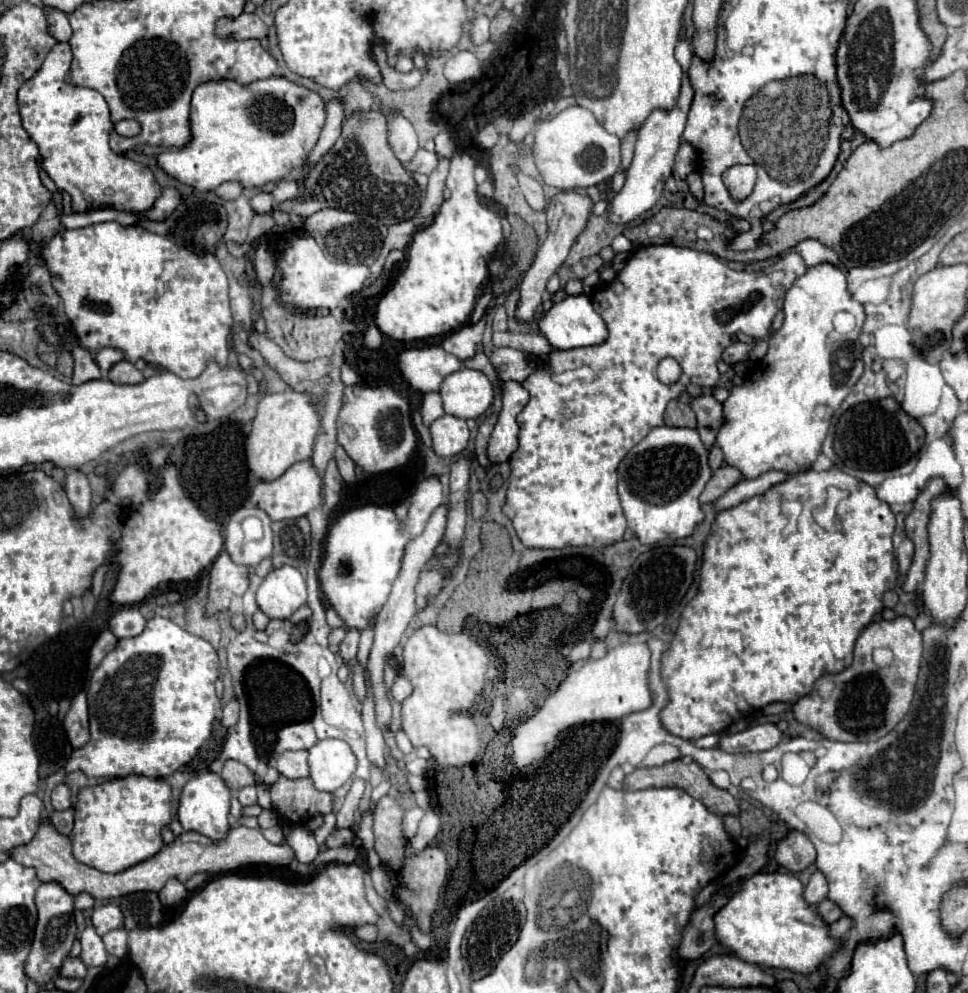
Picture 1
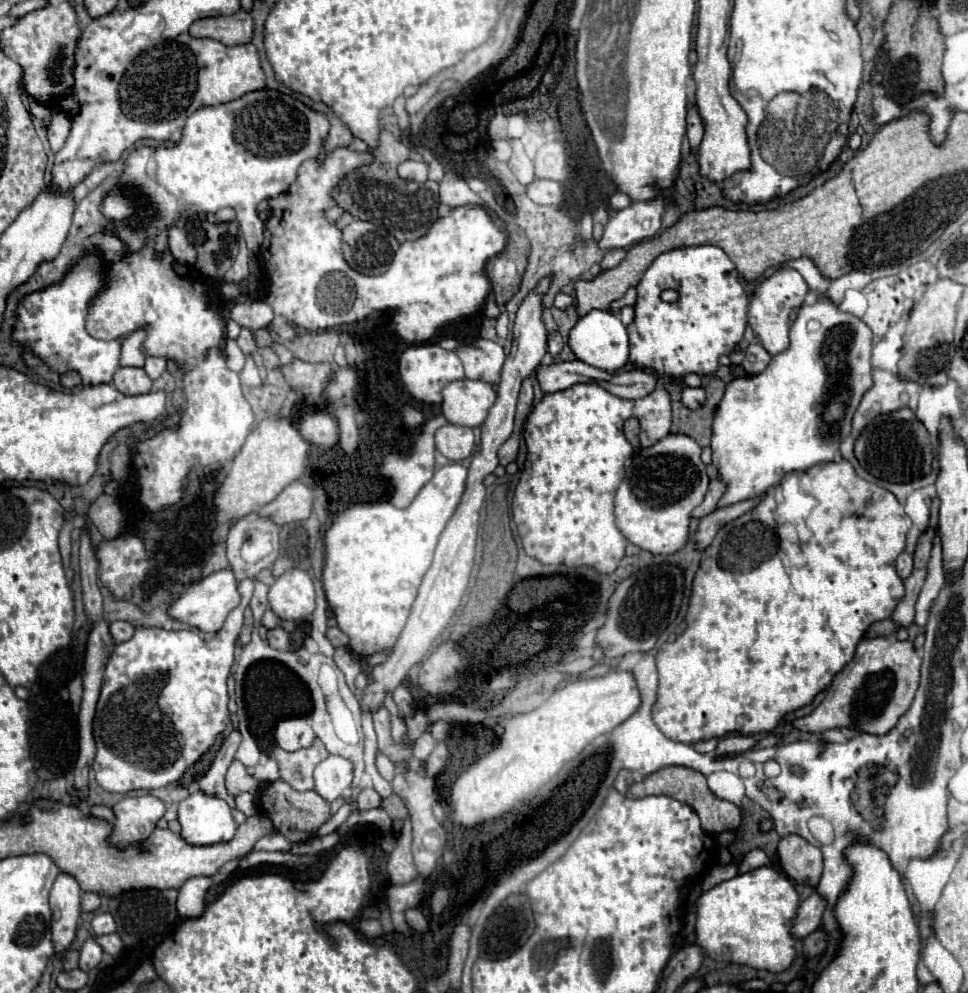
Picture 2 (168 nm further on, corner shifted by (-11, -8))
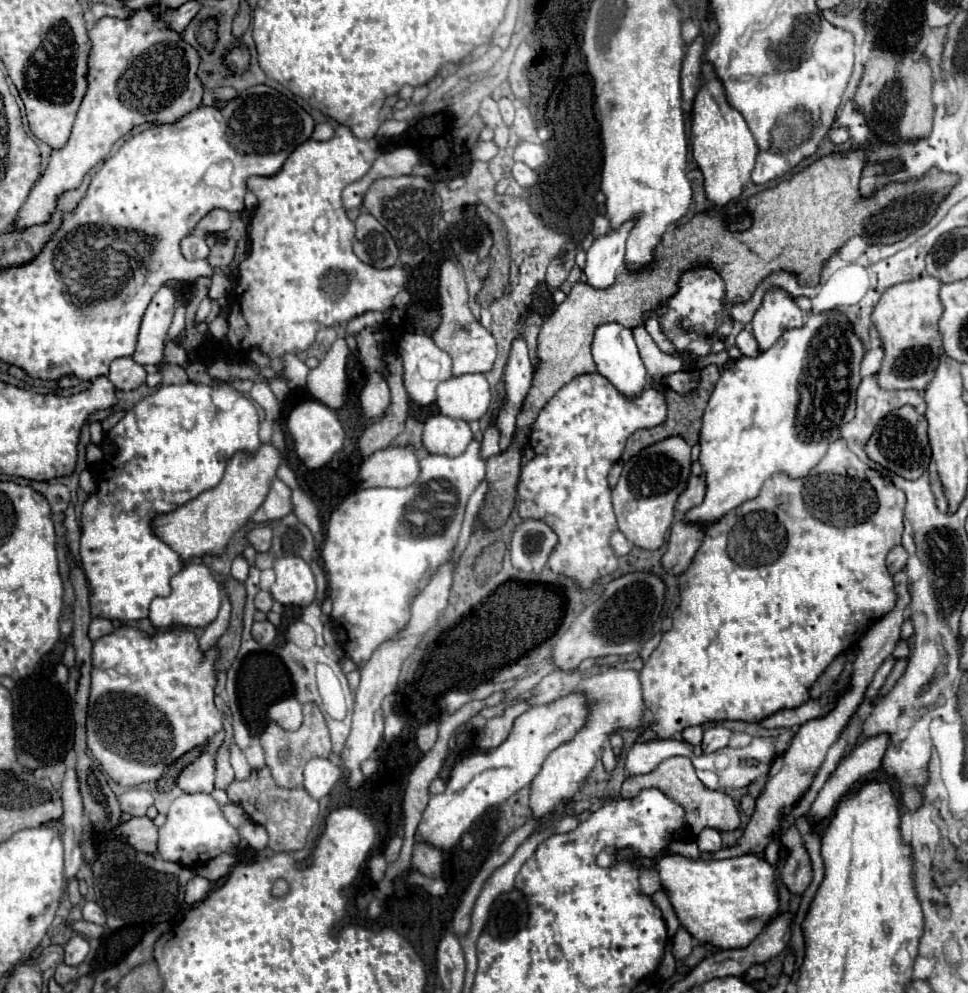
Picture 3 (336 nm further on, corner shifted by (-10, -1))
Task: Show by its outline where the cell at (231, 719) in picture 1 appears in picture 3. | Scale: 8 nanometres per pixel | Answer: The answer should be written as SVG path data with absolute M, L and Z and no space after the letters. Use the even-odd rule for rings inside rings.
M203 754L177 776L177 786L183 792L211 792L215 780L215 756Z

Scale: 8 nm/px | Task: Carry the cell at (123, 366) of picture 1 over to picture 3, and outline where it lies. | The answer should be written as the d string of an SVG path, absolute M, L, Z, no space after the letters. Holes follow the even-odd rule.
M117 358L111 362L109 380L117 390L135 390L145 382L145 368L133 358Z

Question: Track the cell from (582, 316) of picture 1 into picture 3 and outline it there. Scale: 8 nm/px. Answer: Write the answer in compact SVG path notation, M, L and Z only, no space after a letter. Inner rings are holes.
M601 324L601 328L597 328L597 332L595 332L591 350L593 350L593 360L597 364L599 374L603 374L625 398L629 398L629 400L637 398L649 386L645 364L639 356L637 344L635 344L629 328L621 328L621 324Z

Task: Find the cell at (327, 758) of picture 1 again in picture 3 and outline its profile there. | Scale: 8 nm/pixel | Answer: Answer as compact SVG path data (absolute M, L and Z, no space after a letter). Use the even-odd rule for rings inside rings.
M327 758L311 760L303 772L303 788L311 794L311 798L319 800L331 792L339 778L341 778L339 766L335 766Z

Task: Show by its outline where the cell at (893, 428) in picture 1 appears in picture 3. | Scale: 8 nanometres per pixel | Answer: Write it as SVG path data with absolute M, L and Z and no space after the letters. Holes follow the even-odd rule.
M903 406L885 420L881 420L877 432L871 436L867 444L867 454L871 460L879 462L883 468L907 478L907 480L917 480L923 472L927 472L929 462L931 462L931 446L927 440L927 420L925 416L917 414L913 406Z

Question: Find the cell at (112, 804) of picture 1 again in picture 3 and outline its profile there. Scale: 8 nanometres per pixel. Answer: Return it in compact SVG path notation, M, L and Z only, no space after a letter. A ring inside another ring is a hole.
M127 790L125 794L119 796L121 810L131 816L145 816L147 808L153 804L153 796L147 790Z

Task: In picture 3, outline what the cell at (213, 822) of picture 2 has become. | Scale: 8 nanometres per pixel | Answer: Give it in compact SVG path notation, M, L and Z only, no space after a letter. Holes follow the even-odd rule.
M181 794L171 804L167 812L167 822L159 828L157 856L193 868L223 852L233 850L235 846L239 846L239 834L223 818L219 804L209 794Z

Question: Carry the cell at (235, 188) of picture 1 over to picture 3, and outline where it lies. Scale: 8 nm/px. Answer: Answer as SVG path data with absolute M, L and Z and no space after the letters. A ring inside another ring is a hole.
M215 208L197 224L197 230L207 236L207 234L225 232L225 230L229 230L229 226L231 226L231 214L227 210Z

